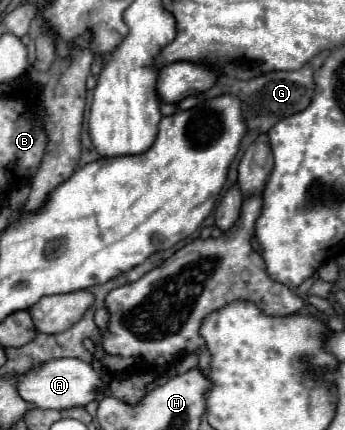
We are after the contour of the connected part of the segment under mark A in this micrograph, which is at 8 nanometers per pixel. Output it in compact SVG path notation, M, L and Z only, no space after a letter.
M51 359L45 361L27 373L17 377L17 391L25 403L35 409L69 409L69 407L83 407L95 399L97 391L103 389L103 381L99 371L93 365L77 359Z

